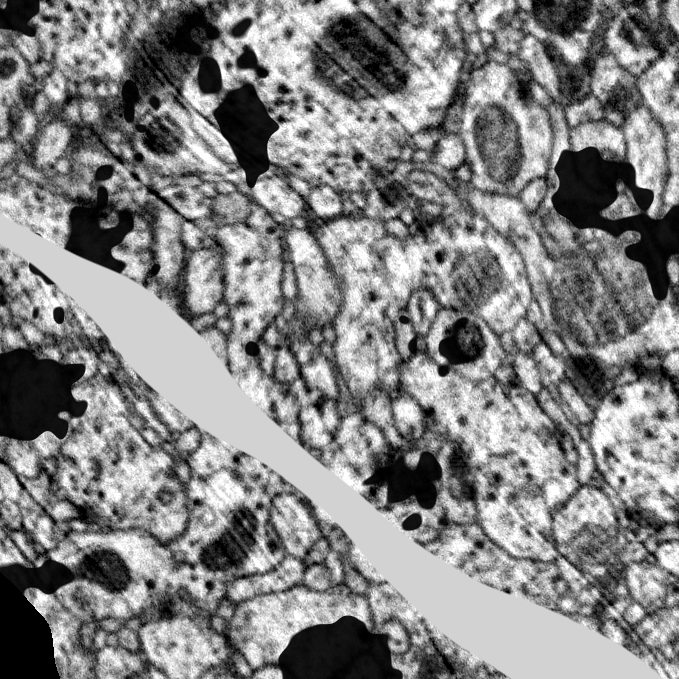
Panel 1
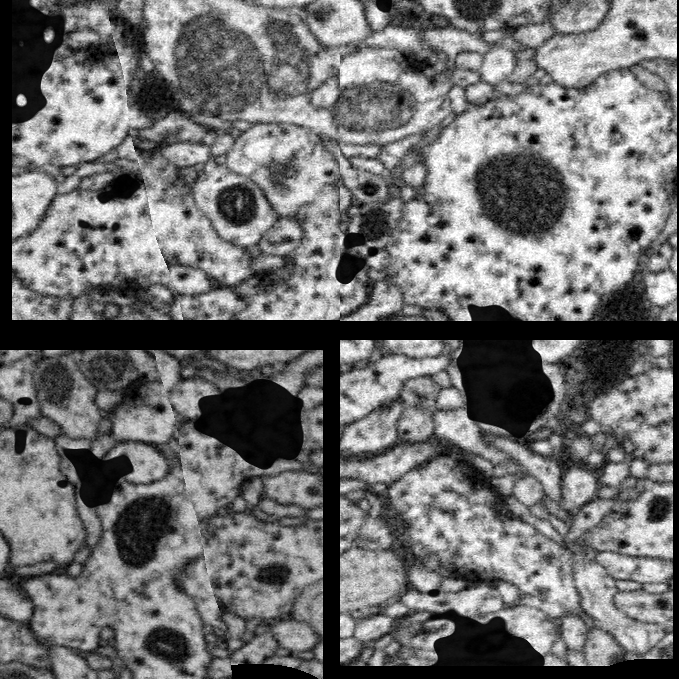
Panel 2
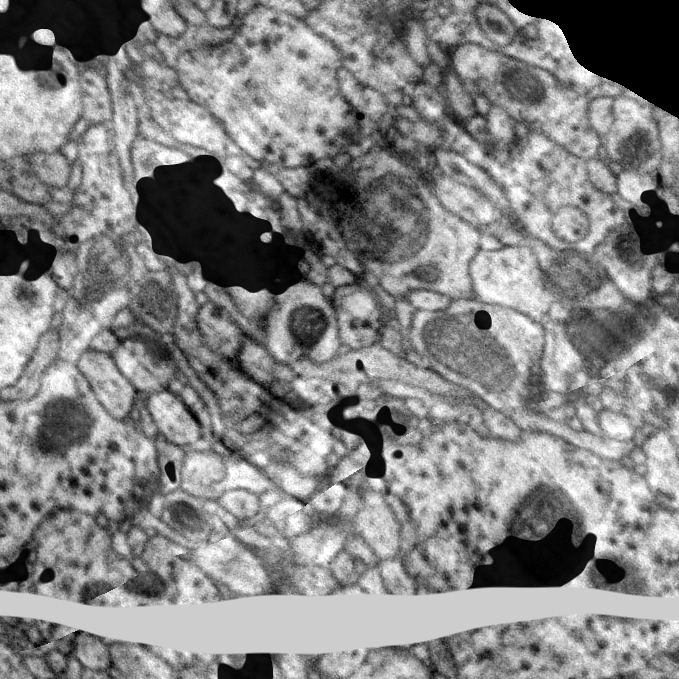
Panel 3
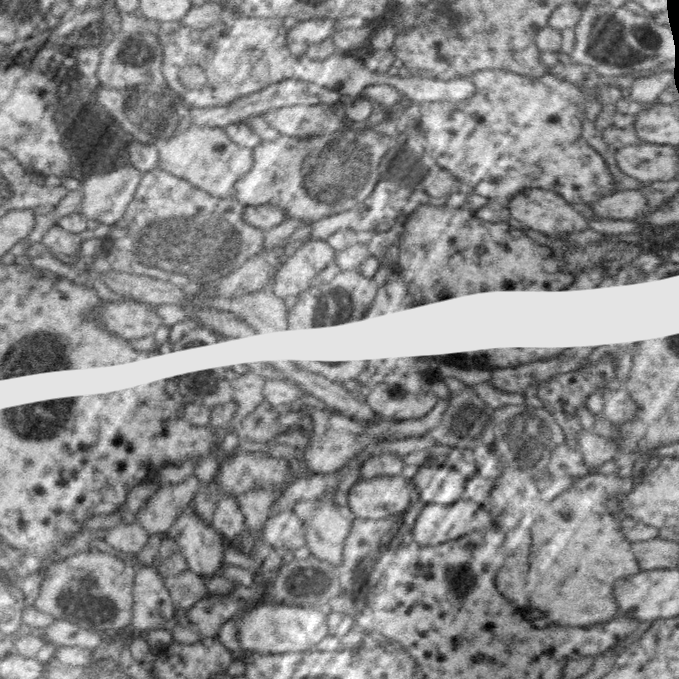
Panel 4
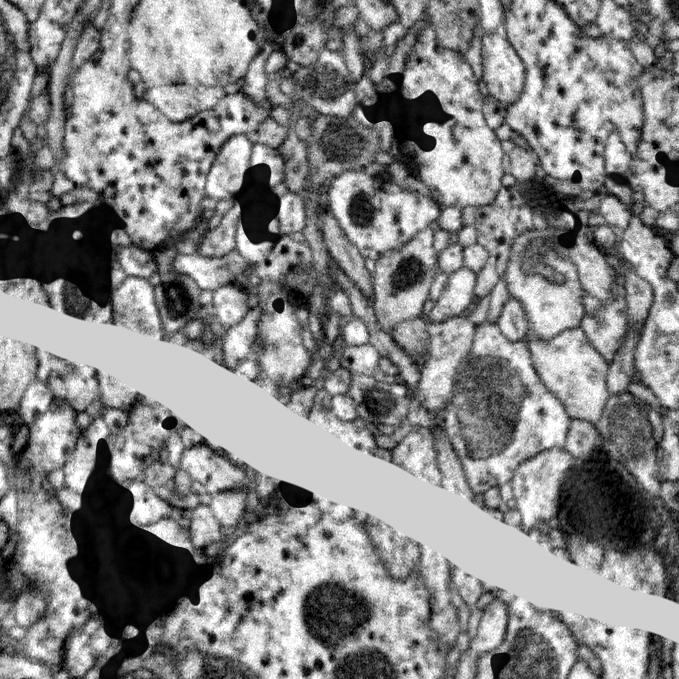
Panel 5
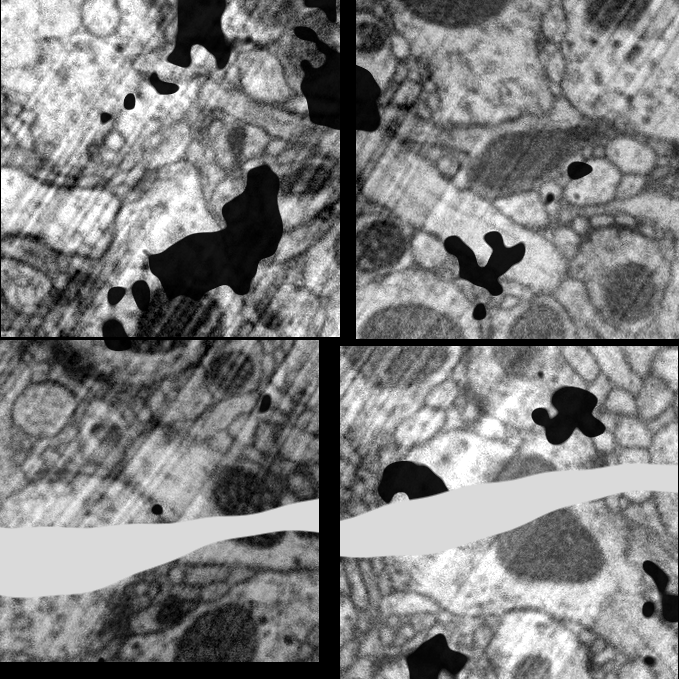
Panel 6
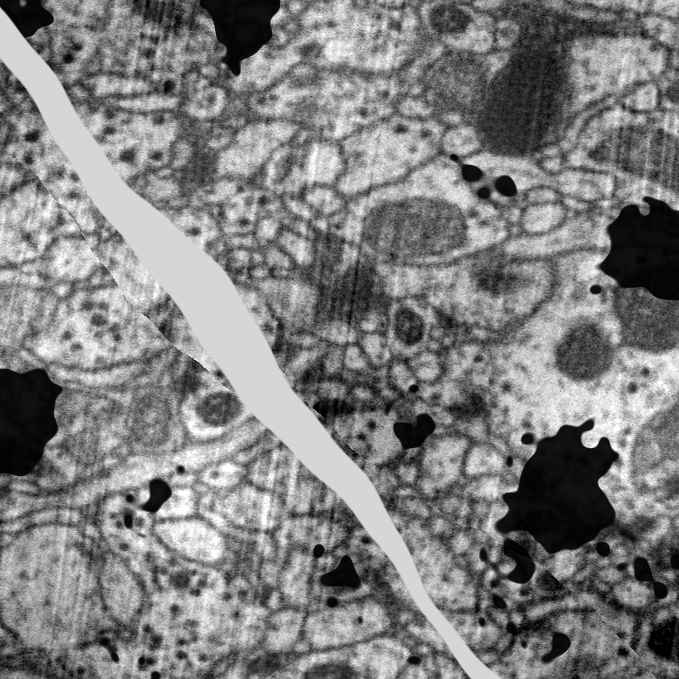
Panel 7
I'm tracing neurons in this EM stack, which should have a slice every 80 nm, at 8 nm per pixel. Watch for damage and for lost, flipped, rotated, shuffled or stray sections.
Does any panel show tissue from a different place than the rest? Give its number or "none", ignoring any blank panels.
6

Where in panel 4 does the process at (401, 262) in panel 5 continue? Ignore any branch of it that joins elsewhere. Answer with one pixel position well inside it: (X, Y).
(330, 317)

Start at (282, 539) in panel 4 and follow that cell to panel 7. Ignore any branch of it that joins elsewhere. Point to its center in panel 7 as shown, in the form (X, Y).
(311, 534)

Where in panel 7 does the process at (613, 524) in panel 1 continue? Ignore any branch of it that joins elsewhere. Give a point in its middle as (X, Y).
(75, 258)

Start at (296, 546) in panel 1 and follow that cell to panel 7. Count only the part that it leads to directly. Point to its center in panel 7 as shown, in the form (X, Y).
(195, 538)

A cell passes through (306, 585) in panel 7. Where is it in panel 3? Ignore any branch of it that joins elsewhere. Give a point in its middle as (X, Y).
(207, 476)

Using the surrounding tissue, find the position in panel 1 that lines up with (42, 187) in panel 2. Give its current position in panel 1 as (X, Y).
(591, 497)

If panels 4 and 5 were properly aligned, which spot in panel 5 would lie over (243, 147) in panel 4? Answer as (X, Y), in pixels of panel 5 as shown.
(588, 338)

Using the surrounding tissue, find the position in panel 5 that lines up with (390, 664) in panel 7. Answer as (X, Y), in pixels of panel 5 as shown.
(71, 394)

